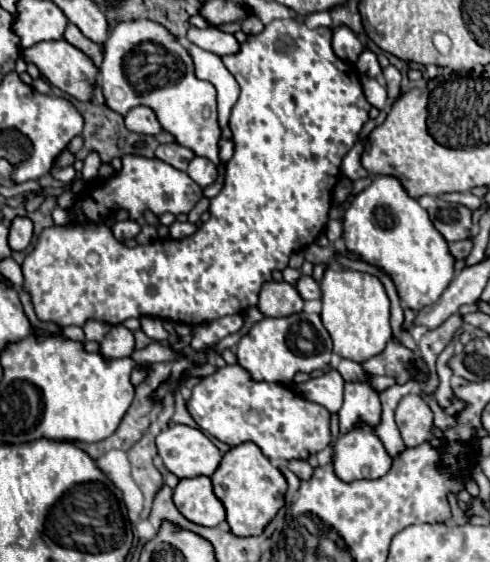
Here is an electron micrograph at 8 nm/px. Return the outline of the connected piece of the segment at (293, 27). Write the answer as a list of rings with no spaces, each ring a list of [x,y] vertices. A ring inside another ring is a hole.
[[[275,19],[269,25],[265,25],[265,29],[259,35],[249,35],[249,39],[241,45],[241,51],[237,55],[227,55],[223,57],[223,65],[229,69],[229,73],[237,79],[237,83],[241,85],[241,95],[231,111],[231,119],[229,119],[229,127],[233,131],[233,141],[235,141],[235,153],[231,157],[231,161],[225,163],[225,181],[223,181],[223,189],[219,191],[217,197],[211,199],[209,205],[209,221],[201,225],[201,229],[197,229],[191,237],[179,239],[179,241],[155,241],[155,243],[147,243],[147,245],[135,245],[135,247],[125,247],[123,243],[119,243],[111,229],[105,223],[71,223],[67,227],[47,227],[41,231],[35,249],[25,257],[21,269],[25,275],[25,289],[31,293],[33,297],[33,307],[35,313],[39,317],[39,321],[43,323],[55,323],[61,327],[67,325],[83,325],[87,319],[97,319],[109,325],[117,325],[129,317],[141,317],[141,315],[151,315],[151,317],[159,317],[159,319],[171,319],[177,323],[185,323],[185,325],[201,325],[205,321],[213,321],[225,315],[235,315],[235,313],[243,313],[247,307],[255,307],[259,301],[259,291],[263,287],[263,283],[273,281],[271,273],[273,271],[283,271],[287,267],[287,261],[291,257],[291,253],[305,249],[307,245],[311,245],[319,233],[323,231],[323,227],[329,221],[329,209],[331,209],[331,189],[335,187],[339,175],[341,175],[341,161],[347,155],[347,151],[355,145],[355,141],[359,139],[359,133],[363,129],[363,125],[369,121],[369,109],[371,103],[365,99],[363,89],[361,89],[361,81],[359,81],[359,73],[355,71],[355,67],[351,63],[345,63],[343,59],[337,59],[337,55],[331,49],[331,29],[325,27],[317,27],[317,29],[309,29],[305,23],[299,23],[297,19]],[[89,253],[97,253],[99,261],[95,265],[91,265],[87,261]]]

